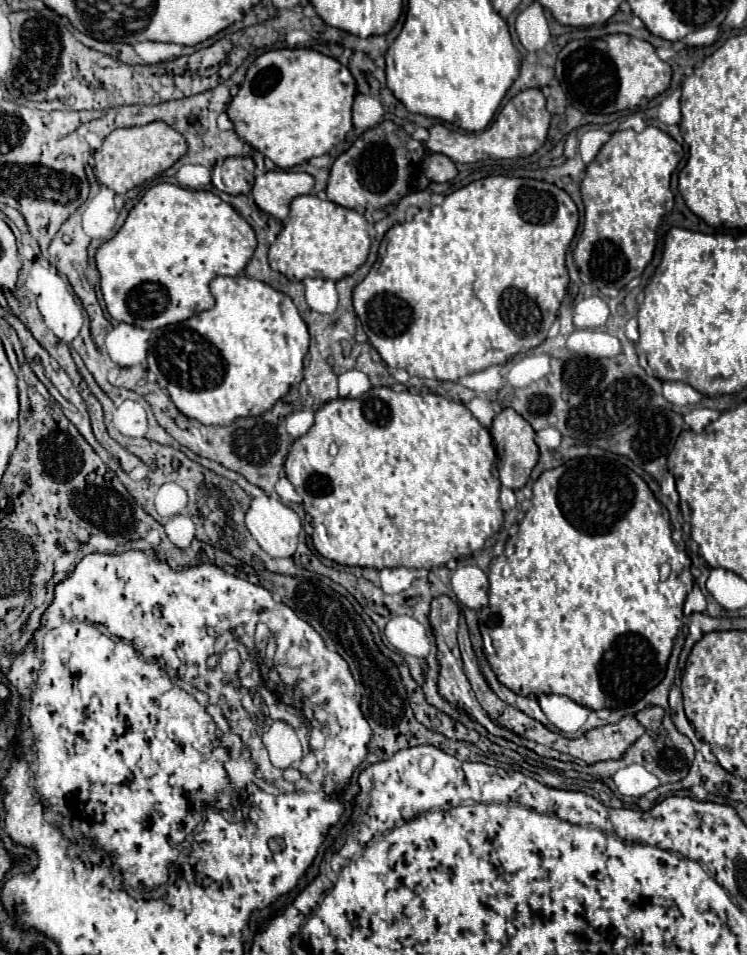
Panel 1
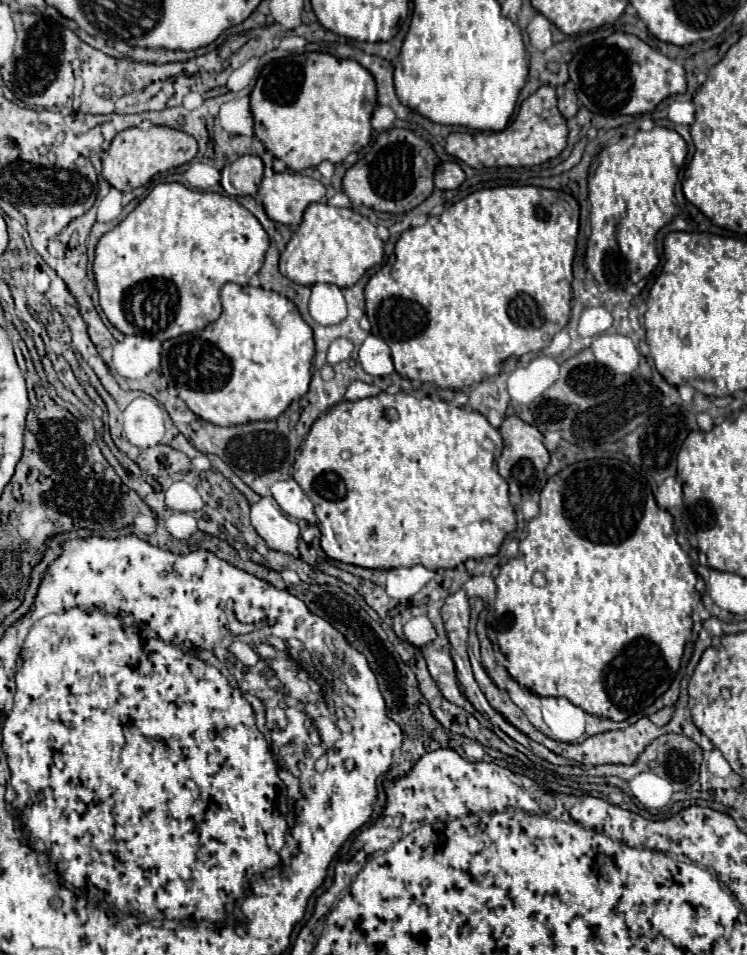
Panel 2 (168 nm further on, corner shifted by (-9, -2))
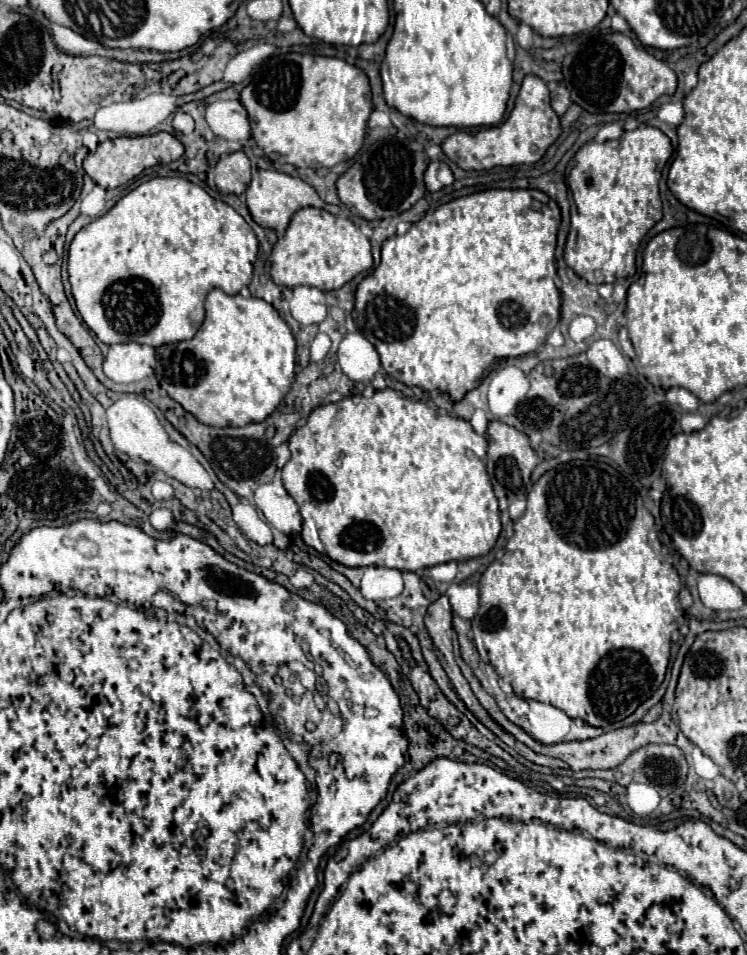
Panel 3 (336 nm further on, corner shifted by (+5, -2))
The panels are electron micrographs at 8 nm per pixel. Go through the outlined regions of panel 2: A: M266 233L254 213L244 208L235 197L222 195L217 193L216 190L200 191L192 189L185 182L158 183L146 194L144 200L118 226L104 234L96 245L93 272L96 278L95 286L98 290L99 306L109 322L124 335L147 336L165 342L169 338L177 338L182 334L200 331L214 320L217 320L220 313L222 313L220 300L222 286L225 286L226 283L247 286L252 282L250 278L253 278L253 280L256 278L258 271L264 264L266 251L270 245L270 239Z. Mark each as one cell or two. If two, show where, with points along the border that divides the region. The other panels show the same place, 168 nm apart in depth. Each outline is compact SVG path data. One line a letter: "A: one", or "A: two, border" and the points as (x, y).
A: one

